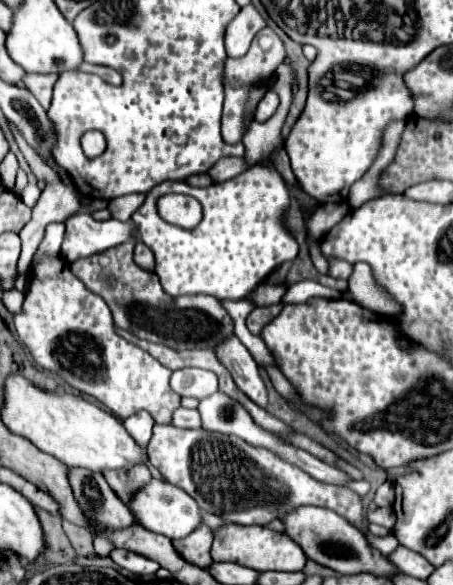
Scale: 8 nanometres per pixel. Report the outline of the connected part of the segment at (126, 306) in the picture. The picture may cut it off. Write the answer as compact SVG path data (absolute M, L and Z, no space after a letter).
M133 244L109 250L109 264L103 266L101 254L79 258L71 264L71 272L95 294L99 294L113 312L117 328L129 330L133 336L165 344L175 350L215 348L235 334L235 322L221 302L207 294L193 294L189 300L171 298L163 292L155 272L139 268L133 260Z

